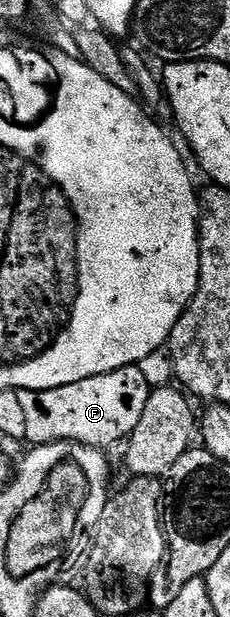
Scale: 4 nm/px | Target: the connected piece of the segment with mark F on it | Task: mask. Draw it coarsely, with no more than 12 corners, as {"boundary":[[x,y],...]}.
{"boundary":[[136,365],[22,389],[30,446],[124,442],[150,392]]}

